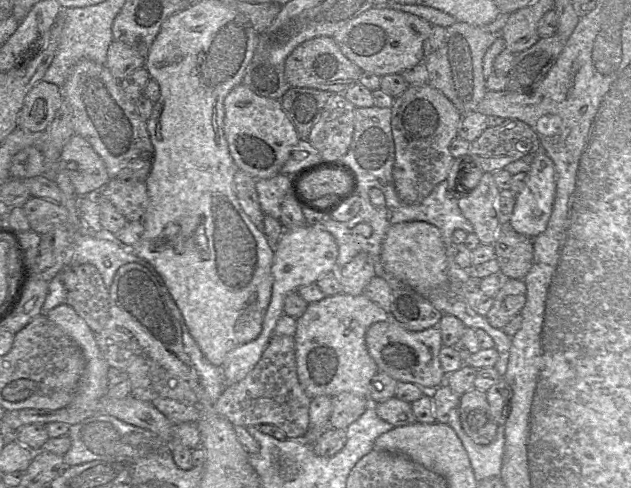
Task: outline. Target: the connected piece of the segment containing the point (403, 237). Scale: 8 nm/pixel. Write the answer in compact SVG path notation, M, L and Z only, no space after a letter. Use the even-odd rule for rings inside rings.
M412 221L391 225L382 242L380 259L387 272L427 299L431 291L448 287L445 246L440 230L433 224Z

